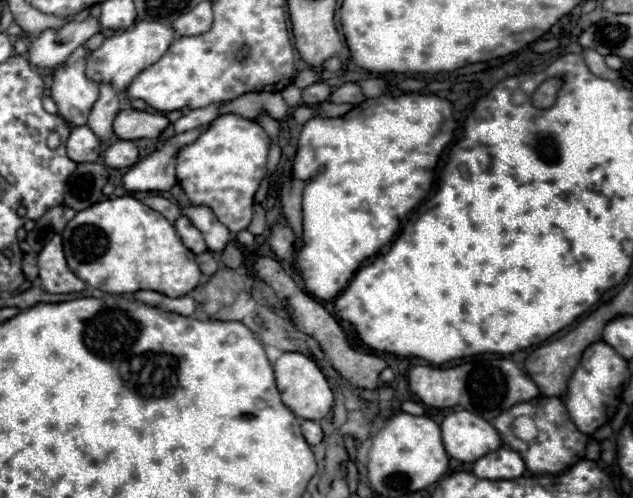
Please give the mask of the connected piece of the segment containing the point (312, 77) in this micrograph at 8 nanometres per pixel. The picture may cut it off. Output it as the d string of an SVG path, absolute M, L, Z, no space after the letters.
M306 68L306 70L302 70L302 72L296 76L294 84L302 90L302 88L306 88L306 86L318 82L318 80L320 80L320 74L318 74L316 70L312 70L312 68Z

